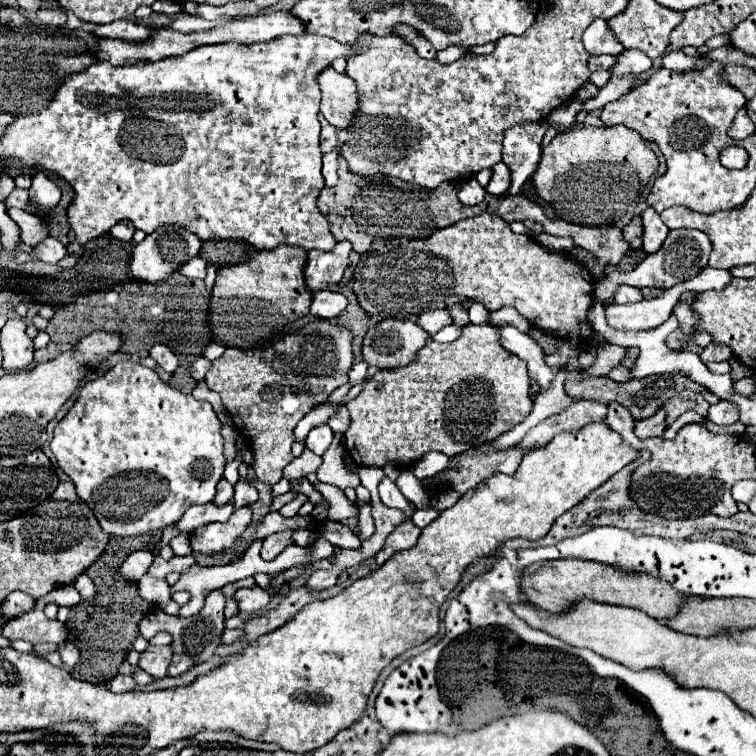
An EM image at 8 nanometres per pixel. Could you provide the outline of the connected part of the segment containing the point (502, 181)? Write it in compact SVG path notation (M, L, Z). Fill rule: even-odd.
M500 162L500 164L496 164L492 170L494 170L494 176L492 176L486 192L496 194L496 196L506 194L508 188L510 188L510 170L508 170L508 166Z

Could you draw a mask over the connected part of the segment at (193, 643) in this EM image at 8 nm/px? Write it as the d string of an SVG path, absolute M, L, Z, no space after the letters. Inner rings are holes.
M214 590L212 594L208 594L206 598L206 606L200 610L200 614L196 616L190 616L190 618L182 618L182 634L174 636L168 636L168 632L158 632L150 644L154 646L164 646L164 644L170 644L172 642L172 648L174 648L174 656L172 656L172 662L168 666L168 676L182 676L186 674L186 670L194 668L196 664L208 660L214 650L222 644L222 630L224 630L224 616L222 616L222 608L224 606L224 594L220 590ZM212 606L212 608L210 608Z

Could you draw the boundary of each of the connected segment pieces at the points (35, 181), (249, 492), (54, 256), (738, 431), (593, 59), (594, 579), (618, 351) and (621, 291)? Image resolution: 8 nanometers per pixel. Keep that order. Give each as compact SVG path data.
M38 172L32 178L30 198L32 198L32 202L40 202L42 208L52 208L54 202L60 200L60 190L58 190L58 186L46 174Z
M243 463L239 468L240 479L234 486L233 506L235 509L249 506L259 498L257 490L248 481L248 469L249 466L246 463Z
M48 236L48 238L44 238L44 240L34 248L34 252L36 252L36 258L40 258L42 262L58 264L58 262L64 258L66 248L64 248L64 244L62 244L60 240Z
M706 422L706 428L710 430L710 432L714 432L714 434L732 434L732 436L742 436L744 434L744 424L740 424L740 422L736 422L736 424L730 424L730 426L718 426L718 424L714 424L714 422Z
M590 56L590 60L588 60L588 70L590 70L590 72L608 70L614 62L616 62L614 56Z
M560 558L528 566L522 574L522 592L534 606L540 606L552 614L562 614L580 600L592 600L616 606L632 606L658 620L670 620L670 616L676 616L682 604L690 598L688 594L672 588L672 584L664 578L644 572L626 572L608 564L584 562L576 558Z
M608 344L608 346L600 348L596 364L590 366L588 370L584 370L584 374L592 374L592 376L606 376L606 374L610 374L610 370L614 370L624 360L626 352L628 352L628 348L616 346L616 344Z
M620 284L614 292L614 304L628 304L628 302L638 302L642 298L640 290L638 288L632 288L632 286L626 286L626 284Z

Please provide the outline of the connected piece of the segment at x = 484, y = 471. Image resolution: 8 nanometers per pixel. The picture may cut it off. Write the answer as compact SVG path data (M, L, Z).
M510 448L506 452L494 452L494 454L474 454L462 452L452 460L452 466L446 468L446 472L438 474L442 480L442 486L454 488L460 494L466 494L470 488L476 488L482 480L488 480L490 476L504 472L512 474L516 472L522 456L526 452L520 452L518 448Z

